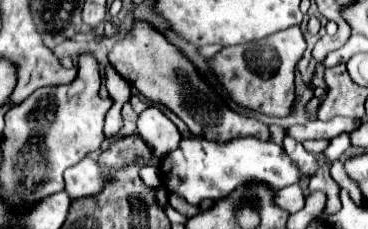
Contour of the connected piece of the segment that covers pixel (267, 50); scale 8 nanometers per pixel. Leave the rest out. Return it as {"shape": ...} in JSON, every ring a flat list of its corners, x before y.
{"shape":[[299,26,275,32,263,40,251,44,239,44,235,48,223,48,207,66,211,76,227,90,229,98,247,110,265,114,269,118,287,118,295,100,295,64,301,60,307,44]]}

